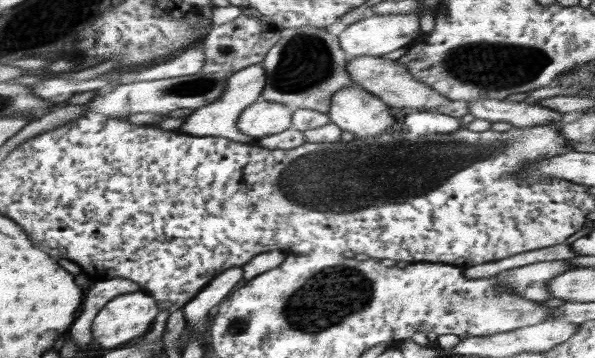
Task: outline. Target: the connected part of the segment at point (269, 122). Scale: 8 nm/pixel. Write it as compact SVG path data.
M259 99L239 115L237 128L254 139L282 133L290 128L293 112L286 104Z

